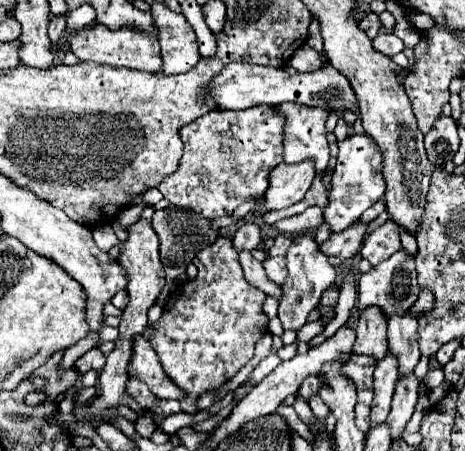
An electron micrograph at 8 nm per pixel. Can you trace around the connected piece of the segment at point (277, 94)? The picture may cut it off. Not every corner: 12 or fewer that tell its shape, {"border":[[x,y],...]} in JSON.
{"border":[[229,63],[209,83],[215,109],[295,101],[357,107],[343,73]]}

